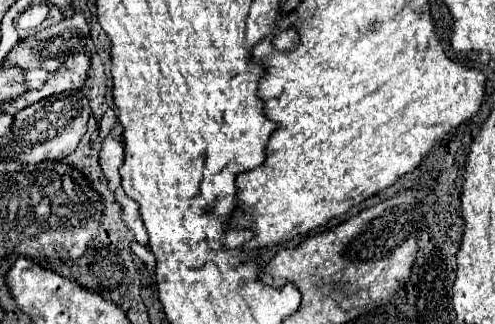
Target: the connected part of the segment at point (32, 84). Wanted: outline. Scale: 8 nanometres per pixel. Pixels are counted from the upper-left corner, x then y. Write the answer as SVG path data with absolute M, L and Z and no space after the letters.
M29 70L25 76L23 76L23 82L29 86L29 88L39 88L39 86L43 86L43 82L47 80L47 76L49 76L49 72L47 70Z

